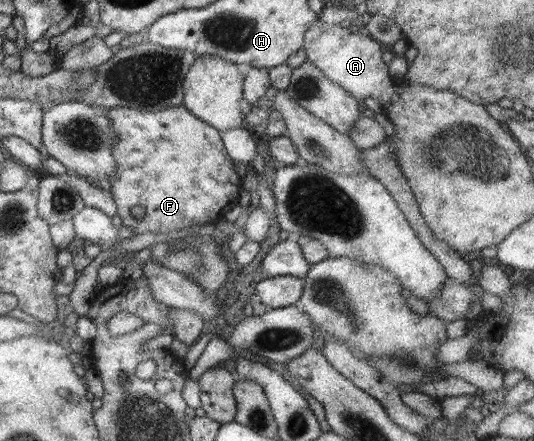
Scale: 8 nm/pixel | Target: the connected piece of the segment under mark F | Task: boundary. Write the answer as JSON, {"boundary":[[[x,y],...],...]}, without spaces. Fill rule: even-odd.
{"boundary":[[[182,104],[168,109],[158,110],[156,112],[118,107],[116,109],[106,110],[104,114],[106,115],[106,118],[108,118],[108,122],[110,122],[112,136],[114,136],[114,143],[112,143],[114,173],[112,173],[109,178],[109,193],[112,196],[117,209],[115,214],[120,217],[122,225],[129,227],[134,233],[170,233],[170,231],[184,229],[184,227],[190,225],[201,225],[204,223],[216,223],[217,221],[221,221],[224,219],[226,212],[239,205],[238,197],[242,191],[242,178],[234,171],[231,159],[222,147],[223,143],[222,140],[220,140],[219,131],[214,129],[211,125],[208,125],[205,121],[200,121],[197,117],[192,116]],[[134,205],[138,205],[138,207],[144,209],[141,219],[132,217],[130,211],[132,211]]]}

